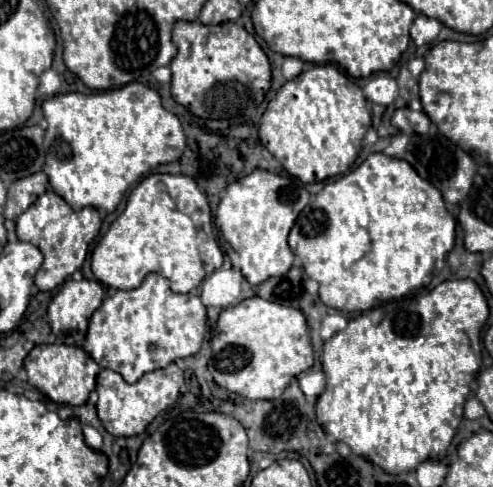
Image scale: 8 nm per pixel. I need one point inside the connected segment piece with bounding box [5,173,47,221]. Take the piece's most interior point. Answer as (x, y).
(23, 192)

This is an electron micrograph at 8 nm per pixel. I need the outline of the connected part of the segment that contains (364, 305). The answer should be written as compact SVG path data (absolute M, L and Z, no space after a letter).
M371 153L359 167L355 167L353 171L349 171L347 175L343 177L337 177L335 181L327 183L315 197L315 201L311 201L297 217L291 233L289 233L289 247L293 249L295 253L295 245L297 245L297 253L299 259L303 261L303 267L305 267L305 273L309 277L313 277L317 283L319 283L319 297L321 301L327 305L327 307L335 307L339 311L345 311L345 313L351 313L351 311L369 311L373 309L375 305L383 303L383 301L389 301L389 299L397 299L397 297L403 297L407 293L413 293L421 287L427 287L431 283L431 273L433 273L433 267L435 267L435 261L437 261L437 235L441 233L443 229L443 223L445 223L445 217L449 215L449 211L445 209L445 201L441 197L441 191L431 187L431 183L427 183L425 179L421 179L415 169L403 161L403 159L393 159L393 157L387 157L383 153Z

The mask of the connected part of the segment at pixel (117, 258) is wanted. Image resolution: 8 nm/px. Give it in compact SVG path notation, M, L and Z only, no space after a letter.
M153 173L147 175L127 197L125 211L111 223L107 235L97 243L93 257L91 257L91 269L97 281L103 285L115 287L115 289L135 289L141 285L147 273L155 271L171 281L171 291L175 293L189 293L195 289L205 275L219 269L223 265L223 253L211 225L211 209L207 197L197 187L195 179L189 175L171 175L171 173Z

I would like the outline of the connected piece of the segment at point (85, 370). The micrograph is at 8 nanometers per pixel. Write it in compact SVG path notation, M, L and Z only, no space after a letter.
M63 343L33 347L25 357L23 367L29 377L27 381L33 387L45 393L51 401L65 403L65 405L83 405L89 393L95 389L95 377L99 373L99 365L81 347L63 345Z

